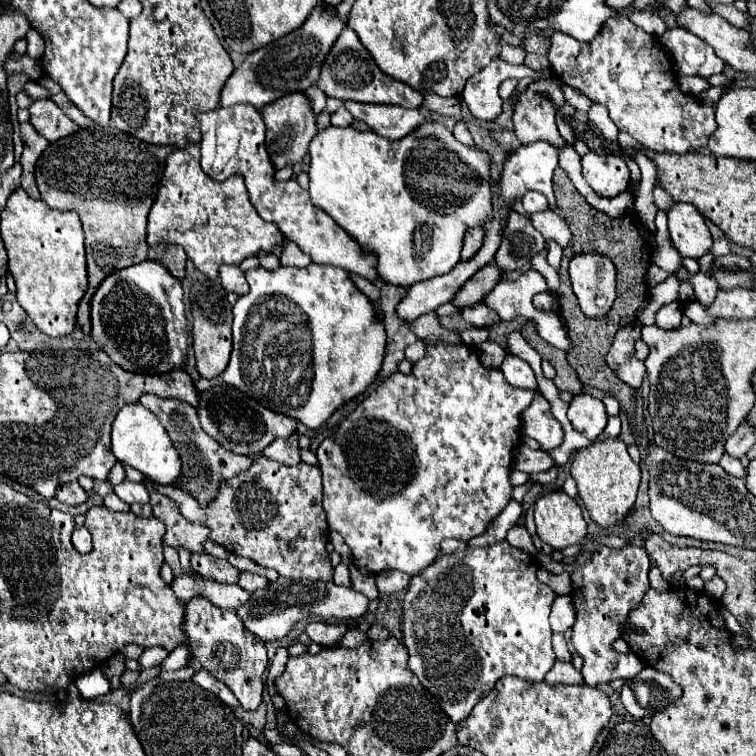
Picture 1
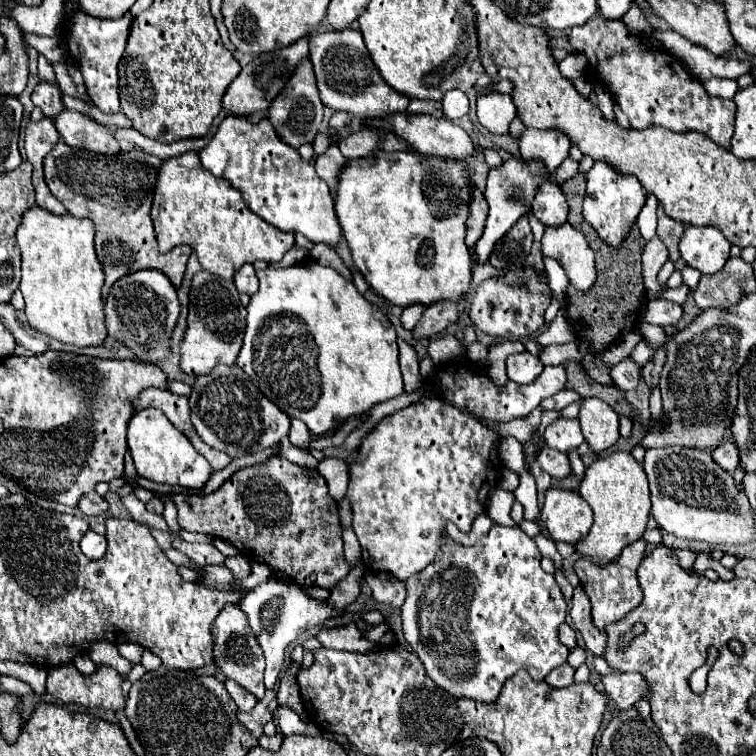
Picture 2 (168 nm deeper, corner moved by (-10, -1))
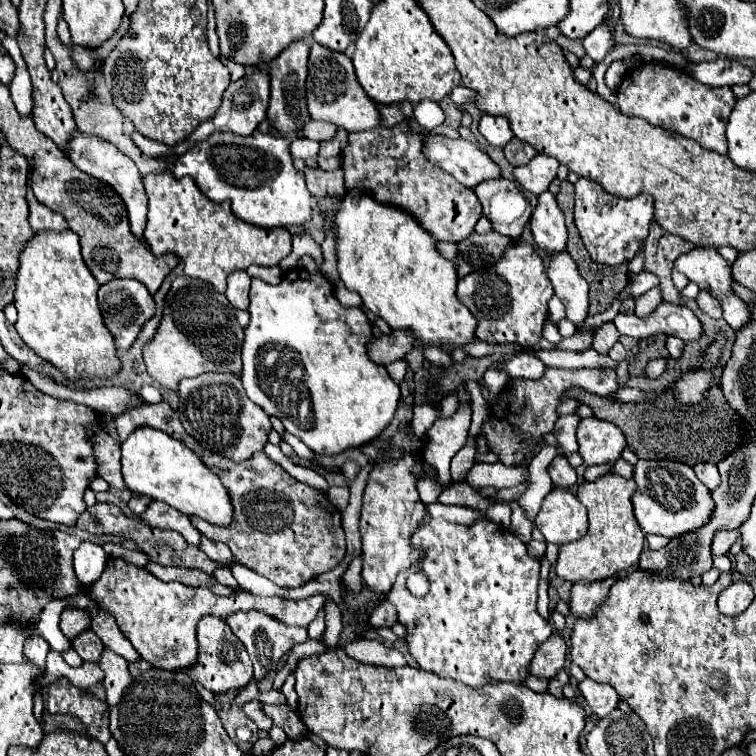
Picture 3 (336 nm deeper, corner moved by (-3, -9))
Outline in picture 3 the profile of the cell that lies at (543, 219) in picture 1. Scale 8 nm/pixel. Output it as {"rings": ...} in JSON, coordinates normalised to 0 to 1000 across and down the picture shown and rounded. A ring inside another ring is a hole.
{"rings":[[[738,335],[728,343],[725,366],[735,393],[749,403],[749,422],[767,433],[778,419],[778,374],[765,361],[765,351],[751,335]]]}

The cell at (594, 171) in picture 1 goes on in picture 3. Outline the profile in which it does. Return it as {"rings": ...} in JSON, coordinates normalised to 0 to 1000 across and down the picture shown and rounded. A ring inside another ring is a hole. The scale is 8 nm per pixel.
{"rings":[[[767,237],[762,242],[762,269],[759,269],[759,295],[765,300],[765,308],[783,340],[783,345],[794,348],[794,351],[807,351],[807,353],[815,353],[815,351],[823,351],[828,345],[836,345],[849,329],[852,329],[852,319],[857,313],[857,303],[860,303],[860,295],[865,290],[865,263],[857,258],[857,255],[847,255],[836,263],[823,263],[823,261],[815,261],[810,263],[807,258],[802,258],[783,237]]]}

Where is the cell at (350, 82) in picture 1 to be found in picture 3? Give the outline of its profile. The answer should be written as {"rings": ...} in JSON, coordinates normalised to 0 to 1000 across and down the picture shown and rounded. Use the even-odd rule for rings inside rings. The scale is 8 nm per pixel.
{"rings":[[[413,60],[410,83],[407,83],[407,104],[405,104],[405,139],[413,157],[442,163],[450,171],[481,173],[503,165],[503,149],[497,149],[497,136],[476,118],[471,107],[466,81],[455,70],[439,70],[426,60]]]}

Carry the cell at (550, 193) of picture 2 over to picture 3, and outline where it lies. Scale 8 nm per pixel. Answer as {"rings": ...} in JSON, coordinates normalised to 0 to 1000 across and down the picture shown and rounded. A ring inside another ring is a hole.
{"rings":[[[722,253],[712,261],[712,271],[704,282],[701,300],[704,300],[709,324],[714,329],[720,329],[725,337],[749,332],[751,306],[746,298],[746,282],[735,271],[735,263],[728,253]]]}

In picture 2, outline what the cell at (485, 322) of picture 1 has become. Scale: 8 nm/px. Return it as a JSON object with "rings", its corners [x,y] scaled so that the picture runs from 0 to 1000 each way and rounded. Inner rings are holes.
{"rings":[[[705,356],[673,358],[668,366],[644,369],[628,382],[623,393],[620,419],[631,435],[652,446],[700,446],[718,430],[718,414],[726,406],[729,385],[713,372],[713,361]],[[679,369],[700,369],[700,382],[684,377]]]}

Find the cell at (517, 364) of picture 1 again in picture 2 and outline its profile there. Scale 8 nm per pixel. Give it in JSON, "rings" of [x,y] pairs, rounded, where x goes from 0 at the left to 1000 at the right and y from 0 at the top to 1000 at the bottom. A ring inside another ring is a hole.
{"rings":[[[697,464],[671,472],[671,499],[676,504],[705,507],[716,491],[718,491],[718,480],[713,478],[713,472],[702,470]]]}

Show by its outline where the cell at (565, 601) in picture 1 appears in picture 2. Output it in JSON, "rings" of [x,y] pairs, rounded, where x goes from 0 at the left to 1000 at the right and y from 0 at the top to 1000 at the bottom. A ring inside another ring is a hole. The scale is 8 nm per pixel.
{"rings":[[[750,824],[742,827],[742,832],[739,832],[739,845],[742,845],[745,853],[750,853],[753,858],[761,856],[761,835],[755,832],[755,827],[750,827]]]}

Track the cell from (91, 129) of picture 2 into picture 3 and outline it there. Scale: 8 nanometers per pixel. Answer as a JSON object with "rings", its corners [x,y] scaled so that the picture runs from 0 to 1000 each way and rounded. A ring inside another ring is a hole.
{"rings":[[[101,173],[101,181],[95,184],[95,202],[90,202],[90,210],[111,229],[116,229],[119,234],[138,239],[138,245],[143,245],[148,253],[153,253],[169,279],[169,292],[172,292],[172,303],[180,311],[180,316],[190,319],[190,298],[193,298],[193,282],[196,282],[196,263],[193,263],[193,253],[188,245],[188,234],[185,226],[180,224],[180,218],[175,218],[175,213],[169,208],[164,208],[164,202],[159,202],[151,192],[143,192],[143,187],[132,187],[132,181],[111,181],[111,176]]]}

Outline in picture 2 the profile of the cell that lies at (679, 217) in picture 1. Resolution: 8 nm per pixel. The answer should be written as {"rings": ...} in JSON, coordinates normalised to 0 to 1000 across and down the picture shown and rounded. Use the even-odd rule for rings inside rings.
{"rings":[[[911,298],[898,319],[901,340],[933,364],[948,361],[964,343],[967,321],[946,300]]]}

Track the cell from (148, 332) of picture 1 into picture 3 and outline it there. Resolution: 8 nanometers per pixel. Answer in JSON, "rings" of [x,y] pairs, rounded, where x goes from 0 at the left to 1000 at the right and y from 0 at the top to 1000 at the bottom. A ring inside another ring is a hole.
{"rings":[[[151,369],[151,372],[143,372],[140,377],[132,377],[130,403],[138,419],[138,430],[151,443],[153,459],[161,459],[161,462],[169,462],[177,454],[177,448],[185,440],[185,433],[193,427],[193,422],[204,417],[201,390],[180,369]]]}

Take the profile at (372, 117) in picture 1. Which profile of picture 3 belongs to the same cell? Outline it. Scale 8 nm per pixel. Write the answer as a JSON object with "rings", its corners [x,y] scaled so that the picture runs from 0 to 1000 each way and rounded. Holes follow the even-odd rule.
{"rings":[[[566,179],[561,205],[622,250],[638,239],[664,234],[661,221],[630,189],[616,184]]]}

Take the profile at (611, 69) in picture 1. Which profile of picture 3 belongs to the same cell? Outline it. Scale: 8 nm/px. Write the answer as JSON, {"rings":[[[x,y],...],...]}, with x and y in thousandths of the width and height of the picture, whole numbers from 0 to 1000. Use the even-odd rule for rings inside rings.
{"rings":[[[849,83],[825,99],[825,107],[815,126],[823,149],[836,155],[849,155],[868,168],[923,187],[931,197],[960,205],[963,189],[958,173],[960,173],[963,152],[974,136],[968,118],[931,112],[926,107],[918,107],[910,97],[892,89],[881,89],[870,83]]]}

